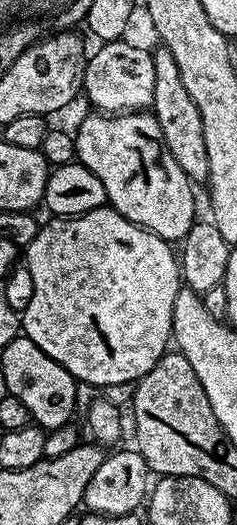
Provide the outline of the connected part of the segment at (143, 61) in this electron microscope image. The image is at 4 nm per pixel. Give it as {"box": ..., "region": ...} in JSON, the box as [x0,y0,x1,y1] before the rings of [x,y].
{"box":[83,40,155,114],"region":[[[118,40],[98,45],[98,50],[88,55],[83,79],[84,97],[89,97],[90,107],[106,114],[131,114],[145,112],[153,105],[155,96],[155,64],[147,49],[133,42]]]}

